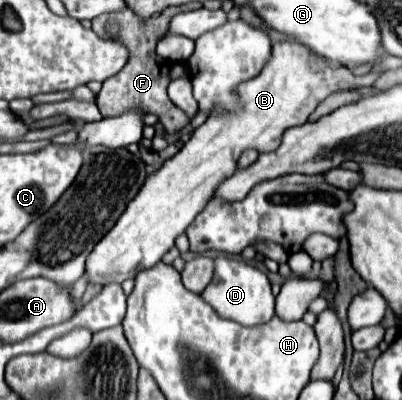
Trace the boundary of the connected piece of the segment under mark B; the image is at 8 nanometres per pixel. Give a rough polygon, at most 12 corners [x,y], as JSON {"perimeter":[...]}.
{"perimeter":[[300,43],[274,45],[146,177],[88,255],[88,283],[154,267],[232,177],[330,93],[374,85]]}

